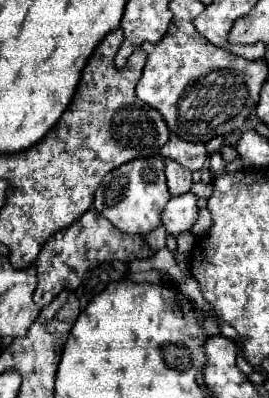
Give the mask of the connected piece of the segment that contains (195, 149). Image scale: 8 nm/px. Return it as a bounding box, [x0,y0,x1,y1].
[161,133,209,171]

